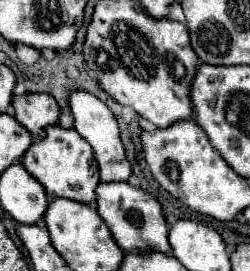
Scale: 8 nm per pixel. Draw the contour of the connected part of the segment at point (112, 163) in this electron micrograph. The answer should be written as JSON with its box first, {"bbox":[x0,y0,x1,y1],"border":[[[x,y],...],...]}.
{"bbox":[69,92,131,182],"border":[[[73,92],[69,96],[69,106],[75,118],[75,130],[93,146],[95,150],[95,160],[99,164],[99,172],[101,172],[101,182],[125,182],[131,176],[131,164],[127,162],[125,156],[125,146],[121,142],[121,132],[119,132],[119,124],[115,114],[107,108],[107,104],[103,104],[97,96],[89,94],[89,92]]]}

